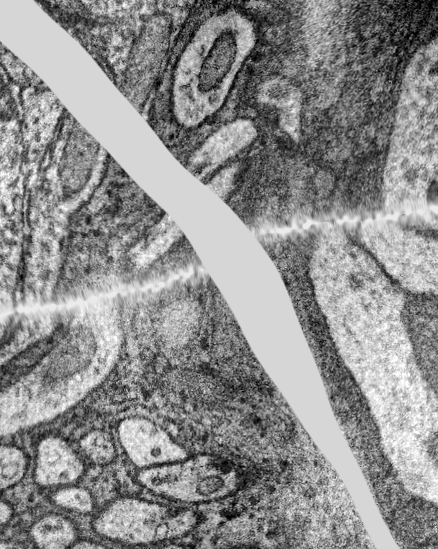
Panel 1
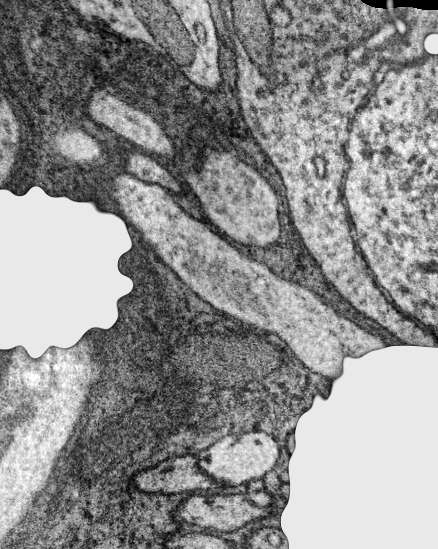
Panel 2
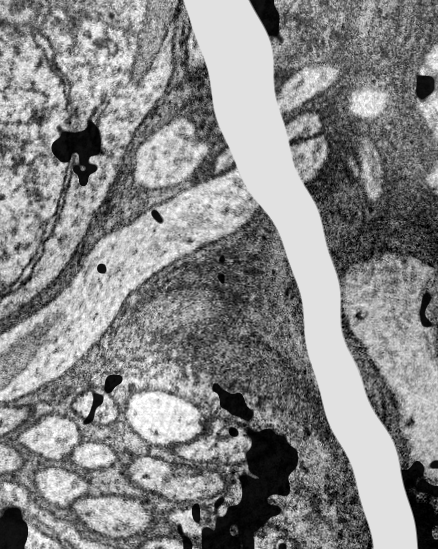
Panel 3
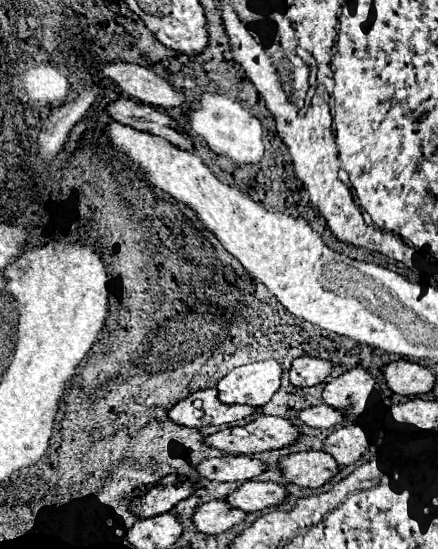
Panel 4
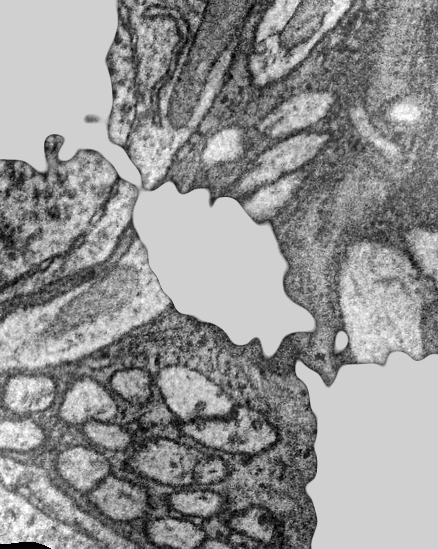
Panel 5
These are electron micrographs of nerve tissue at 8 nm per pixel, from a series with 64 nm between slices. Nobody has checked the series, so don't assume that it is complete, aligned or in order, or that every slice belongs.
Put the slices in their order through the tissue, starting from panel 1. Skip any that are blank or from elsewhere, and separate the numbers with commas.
1, 5, 4, 3, 2

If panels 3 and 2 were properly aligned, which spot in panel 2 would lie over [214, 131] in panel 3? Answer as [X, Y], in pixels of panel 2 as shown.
[194, 169]

